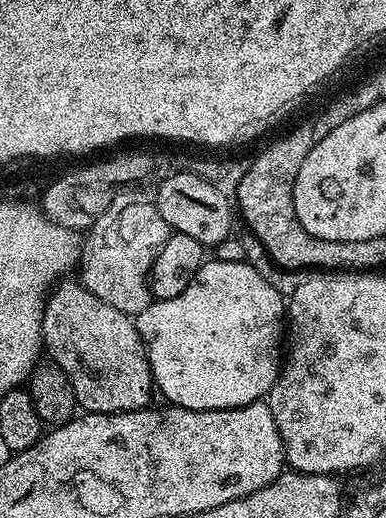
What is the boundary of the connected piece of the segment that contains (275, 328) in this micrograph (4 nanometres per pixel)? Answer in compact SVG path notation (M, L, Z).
M213 259L203 260L198 274L176 295L176 299L164 299L163 301L151 300L150 306L142 313L137 314L136 324L142 341L146 345L146 354L150 360L150 370L154 376L154 384L159 394L163 393L165 399L171 405L179 405L182 409L235 409L244 407L253 401L261 401L270 392L274 381L280 372L280 354L284 349L284 298L282 294L260 275L247 261L240 263L224 263Z

